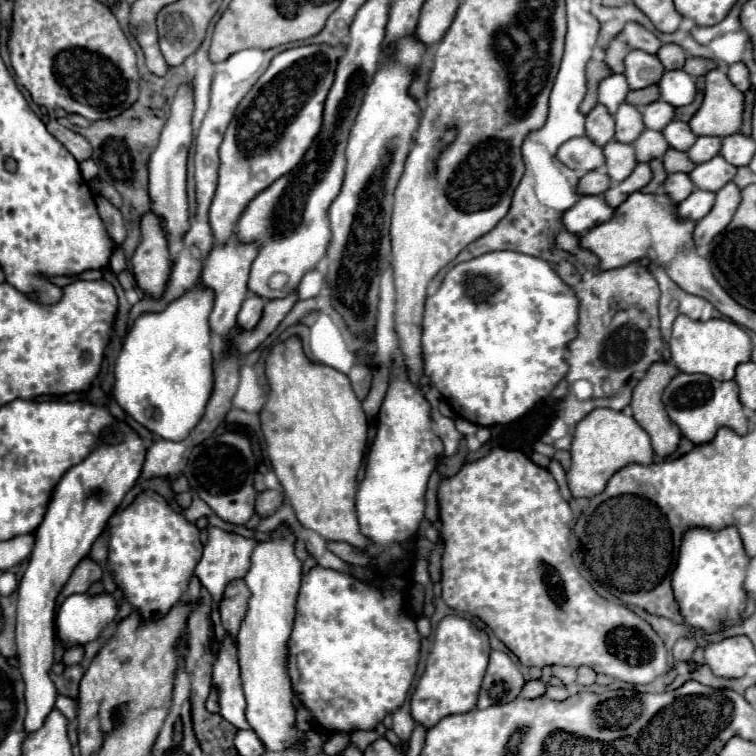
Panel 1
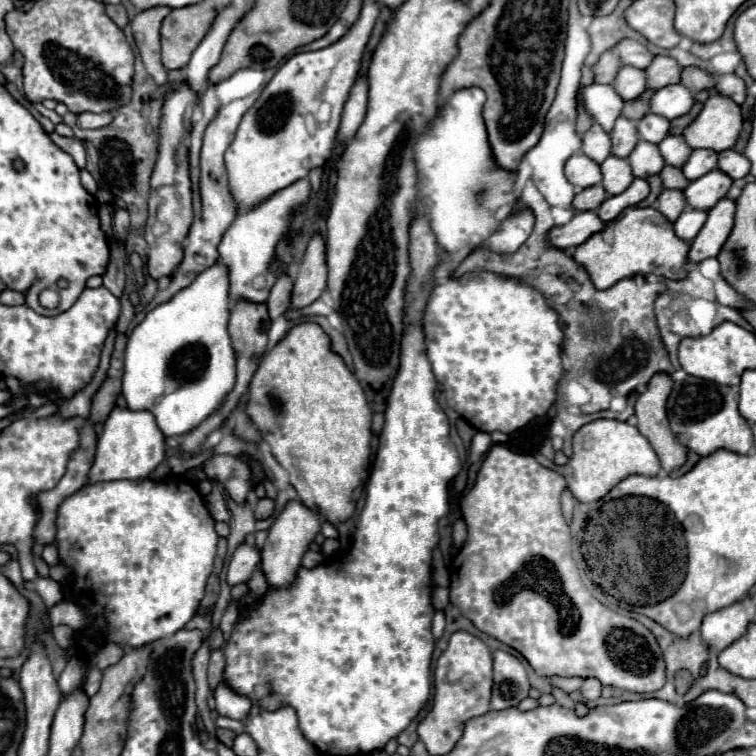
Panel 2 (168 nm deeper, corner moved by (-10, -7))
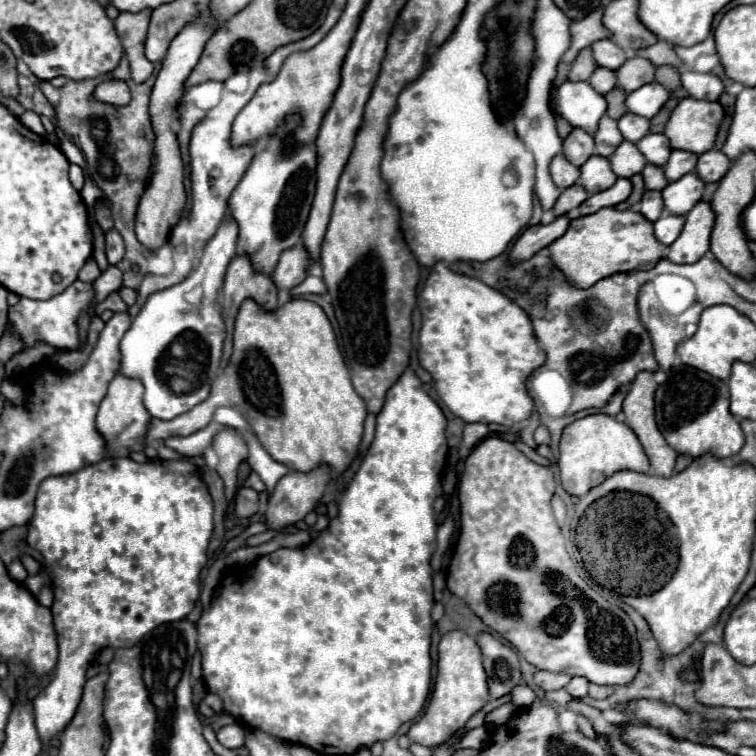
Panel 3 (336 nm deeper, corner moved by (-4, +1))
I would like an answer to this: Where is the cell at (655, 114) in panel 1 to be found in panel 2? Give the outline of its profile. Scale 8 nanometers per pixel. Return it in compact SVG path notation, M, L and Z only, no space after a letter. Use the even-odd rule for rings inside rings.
M649 113L637 121L637 129L639 129L641 139L645 139L649 143L661 143L667 137L669 127L671 127L671 121L661 115L655 115L655 113Z

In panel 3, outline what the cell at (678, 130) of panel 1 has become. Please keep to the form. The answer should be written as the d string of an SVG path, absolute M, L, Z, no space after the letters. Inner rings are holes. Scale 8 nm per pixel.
M649 133L641 141L637 141L637 149L643 153L647 163L663 167L671 155L669 139L665 139L663 133Z

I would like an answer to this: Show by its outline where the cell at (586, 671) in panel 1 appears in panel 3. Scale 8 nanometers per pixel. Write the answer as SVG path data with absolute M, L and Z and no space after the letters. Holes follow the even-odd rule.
M573 677L569 681L569 685L565 687L565 691L575 697L575 699L583 699L587 695L587 687L589 687L589 681L585 677Z

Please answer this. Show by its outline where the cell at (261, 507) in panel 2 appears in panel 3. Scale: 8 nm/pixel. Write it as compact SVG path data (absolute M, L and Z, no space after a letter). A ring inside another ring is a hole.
M241 487L235 495L235 517L251 517L257 513L257 509L259 509L259 493L249 487Z

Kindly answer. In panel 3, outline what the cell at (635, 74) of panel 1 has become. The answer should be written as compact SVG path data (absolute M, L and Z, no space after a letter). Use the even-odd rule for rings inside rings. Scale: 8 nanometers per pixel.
M597 67L597 69L593 71L593 75L589 77L589 83L591 83L591 87L593 87L597 93L605 95L605 93L609 93L609 91L615 87L617 79L613 79L613 71L609 71L609 69L605 69L605 67Z

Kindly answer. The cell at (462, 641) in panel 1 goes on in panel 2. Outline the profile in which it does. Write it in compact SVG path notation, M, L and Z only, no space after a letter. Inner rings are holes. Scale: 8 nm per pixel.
M467 631L453 633L447 649L437 659L433 705L417 727L419 739L425 743L429 755L449 753L463 733L463 723L471 717L485 715L489 711L491 687L493 687L493 655L487 643Z

